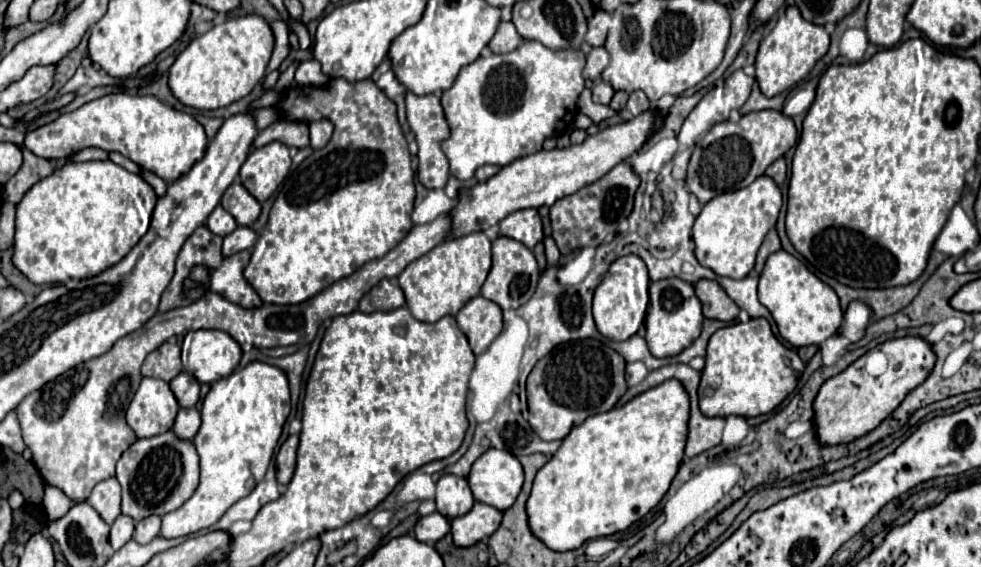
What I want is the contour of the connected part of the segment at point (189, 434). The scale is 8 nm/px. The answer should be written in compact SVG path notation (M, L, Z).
M180 408L176 422L174 422L174 434L182 440L192 440L200 428L200 414L196 408Z

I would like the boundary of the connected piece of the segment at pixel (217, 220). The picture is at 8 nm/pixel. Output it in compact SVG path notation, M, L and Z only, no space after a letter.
M222 206L214 208L214 212L206 220L206 226L208 226L208 230L212 234L218 234L218 236L226 236L226 234L230 234L230 232L236 230L234 218Z

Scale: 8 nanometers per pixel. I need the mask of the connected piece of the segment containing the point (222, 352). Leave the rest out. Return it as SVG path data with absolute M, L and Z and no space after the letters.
M200 329L188 332L181 345L183 369L196 380L212 384L230 376L242 358L242 350L226 332Z

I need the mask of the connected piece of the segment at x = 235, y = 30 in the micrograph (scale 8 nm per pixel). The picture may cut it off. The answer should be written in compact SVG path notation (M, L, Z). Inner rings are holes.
M250 14L226 20L224 24L216 24L204 36L192 40L188 48L176 56L170 66L168 86L184 106L192 106L196 110L230 106L232 102L248 96L264 78L272 48L274 36L264 18Z

